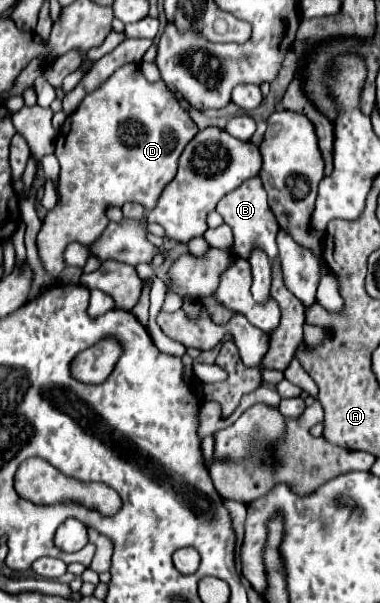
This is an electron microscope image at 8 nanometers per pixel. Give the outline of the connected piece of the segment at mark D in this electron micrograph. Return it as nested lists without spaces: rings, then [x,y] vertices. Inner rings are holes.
[[[123,65],[123,67],[117,69],[99,89],[87,93],[87,95],[83,97],[83,101],[79,103],[79,107],[67,117],[65,125],[61,127],[61,131],[59,131],[59,135],[57,135],[57,143],[55,143],[55,155],[57,155],[57,159],[59,159],[59,163],[61,163],[61,177],[59,177],[61,203],[57,203],[57,207],[47,213],[47,217],[45,217],[43,225],[41,225],[41,231],[39,231],[39,235],[37,235],[37,249],[39,249],[39,257],[41,257],[43,265],[45,265],[45,269],[47,269],[53,277],[57,277],[57,275],[63,271],[63,267],[65,267],[65,265],[63,265],[63,251],[65,251],[65,247],[67,247],[69,243],[77,241],[77,243],[91,245],[91,243],[103,233],[105,227],[107,227],[107,215],[105,215],[105,211],[107,211],[109,207],[123,207],[125,203],[133,201],[133,203],[141,203],[147,211],[151,211],[151,209],[157,205],[157,199],[159,199],[161,191],[165,189],[165,185],[175,177],[177,161],[179,161],[181,151],[183,151],[185,145],[197,135],[197,131],[199,131],[199,129],[197,129],[197,125],[191,121],[189,113],[177,103],[177,99],[175,99],[173,93],[165,87],[165,83],[163,83],[163,81],[159,81],[159,83],[149,83],[149,81],[141,75],[141,71],[139,71],[137,65]]]

